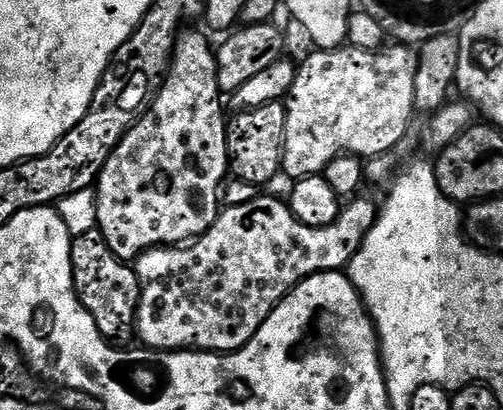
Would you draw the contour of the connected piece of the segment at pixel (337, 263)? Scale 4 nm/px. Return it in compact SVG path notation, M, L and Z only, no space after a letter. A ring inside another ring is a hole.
M267 193L260 194L259 198L253 201L245 201L245 205L233 205L232 207L224 206L220 210L217 221L213 221L213 225L199 236L198 239L186 245L168 245L165 247L153 247L150 251L139 256L134 260L133 266L137 277L139 278L139 308L137 309L137 317L135 318L135 334L138 342L144 348L157 351L218 351L226 353L228 351L236 351L251 340L257 333L257 329L261 329L261 325L265 321L265 317L269 317L269 313L273 313L276 305L282 301L288 293L297 286L303 279L308 279L310 275L316 275L322 271L343 271L347 264L350 263L353 256L357 253L357 249L363 244L363 238L367 235L372 224L375 223L377 214L377 203L371 199L359 199L355 197L350 200L351 203L342 208L340 213L332 223L324 227L314 227L313 225L305 225L301 220L291 212L290 206L286 202L283 203L279 199Z

